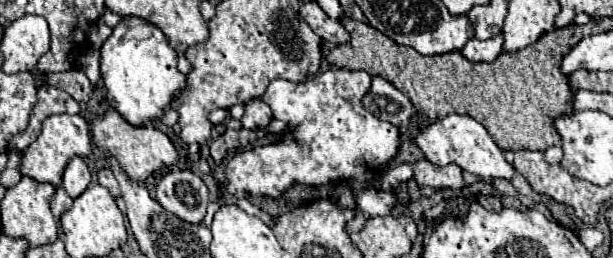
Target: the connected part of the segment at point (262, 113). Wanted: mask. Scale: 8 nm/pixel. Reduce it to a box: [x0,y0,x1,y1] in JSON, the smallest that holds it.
[242,98,272,130]

